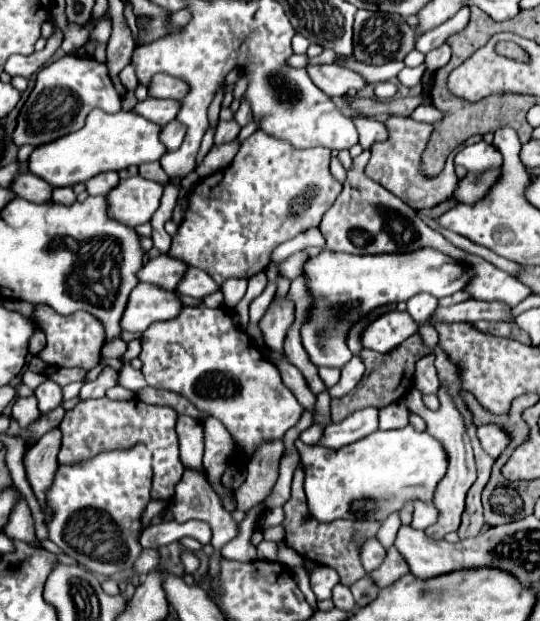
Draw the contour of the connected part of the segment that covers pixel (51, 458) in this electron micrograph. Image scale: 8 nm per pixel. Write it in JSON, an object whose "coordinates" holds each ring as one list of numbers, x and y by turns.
{"coordinates":[[55,427,47,431,35,445,29,449,25,455,25,469,27,469,27,479,33,487,35,497,39,499,47,519,49,519,49,509,45,507,45,489,53,481,53,471,57,469,57,453,61,447,61,431]]}

